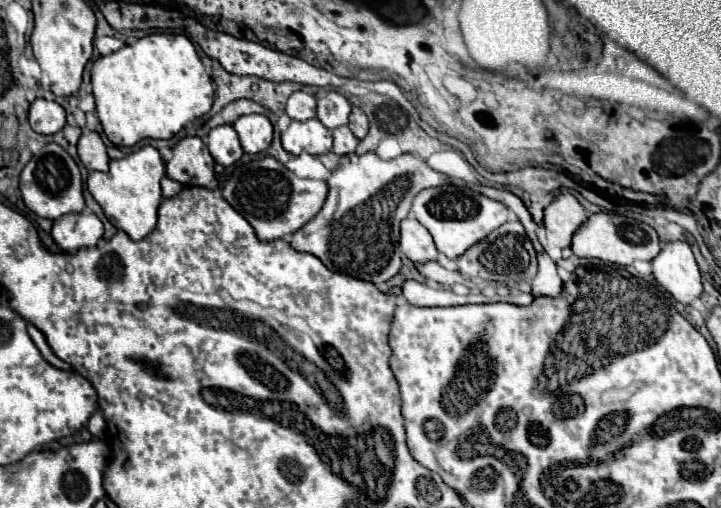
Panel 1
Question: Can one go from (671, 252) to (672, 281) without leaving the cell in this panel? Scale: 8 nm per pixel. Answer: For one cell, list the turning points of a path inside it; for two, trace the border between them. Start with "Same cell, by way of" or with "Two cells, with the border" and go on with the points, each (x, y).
Same cell, by way of (675, 267)

